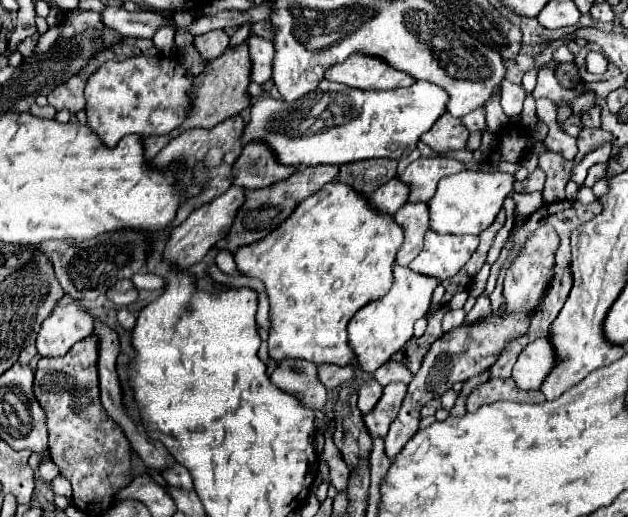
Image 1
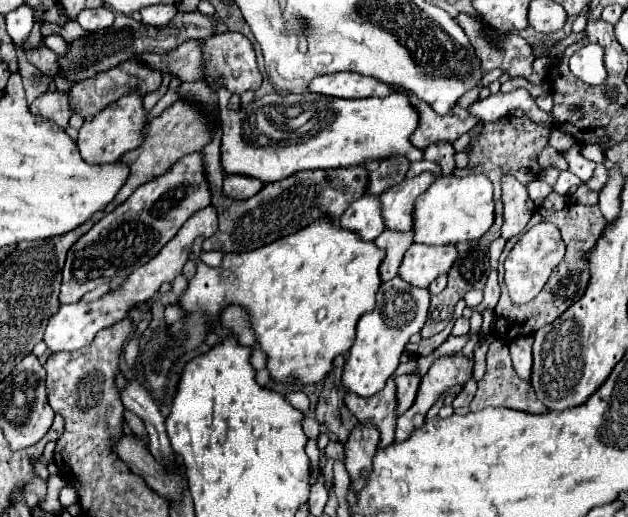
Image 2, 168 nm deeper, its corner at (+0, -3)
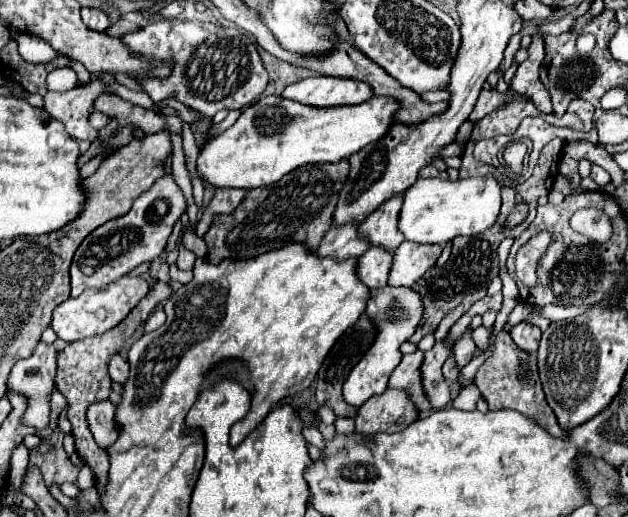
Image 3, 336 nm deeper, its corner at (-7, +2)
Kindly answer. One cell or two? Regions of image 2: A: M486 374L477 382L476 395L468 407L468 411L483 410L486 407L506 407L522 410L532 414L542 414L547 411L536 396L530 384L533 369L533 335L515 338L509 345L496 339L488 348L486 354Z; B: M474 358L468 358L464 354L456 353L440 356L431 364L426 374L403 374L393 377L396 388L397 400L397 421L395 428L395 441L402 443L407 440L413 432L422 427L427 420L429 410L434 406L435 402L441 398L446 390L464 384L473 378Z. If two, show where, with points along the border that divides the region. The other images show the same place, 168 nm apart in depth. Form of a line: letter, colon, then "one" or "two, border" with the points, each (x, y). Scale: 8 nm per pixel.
A: two, border (509, 345), (508, 350), (513, 370), (521, 379), (529, 381)
B: two, border (421, 376), (413, 402), (397, 417)

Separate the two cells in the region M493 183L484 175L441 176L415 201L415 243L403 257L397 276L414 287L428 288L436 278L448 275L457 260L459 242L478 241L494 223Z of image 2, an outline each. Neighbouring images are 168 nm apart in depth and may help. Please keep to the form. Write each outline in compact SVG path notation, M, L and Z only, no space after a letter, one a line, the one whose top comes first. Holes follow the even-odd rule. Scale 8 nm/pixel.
M484 175L441 176L415 201L415 243L455 245L478 241L494 223L493 183Z
M413 243L403 257L397 276L414 287L428 288L436 278L449 274L457 256L455 245Z

